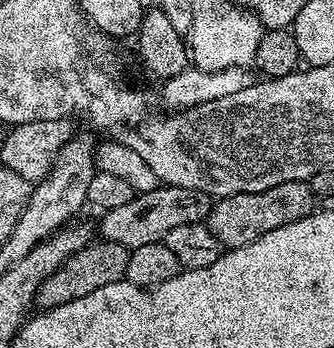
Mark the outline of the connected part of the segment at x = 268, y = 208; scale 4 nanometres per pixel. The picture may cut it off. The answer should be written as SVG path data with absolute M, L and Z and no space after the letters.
M284 181L284 185L276 185L272 189L264 189L256 193L221 196L211 206L208 226L223 248L233 249L264 237L264 233L272 233L272 229L280 229L280 225L292 225L292 221L300 221L300 217L308 217L315 207L316 197L312 193L309 182Z

